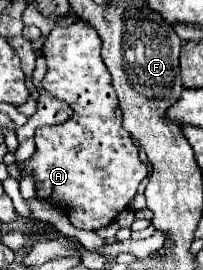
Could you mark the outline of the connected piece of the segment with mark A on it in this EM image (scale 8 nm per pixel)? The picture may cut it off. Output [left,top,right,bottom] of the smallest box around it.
[25,20,147,230]

